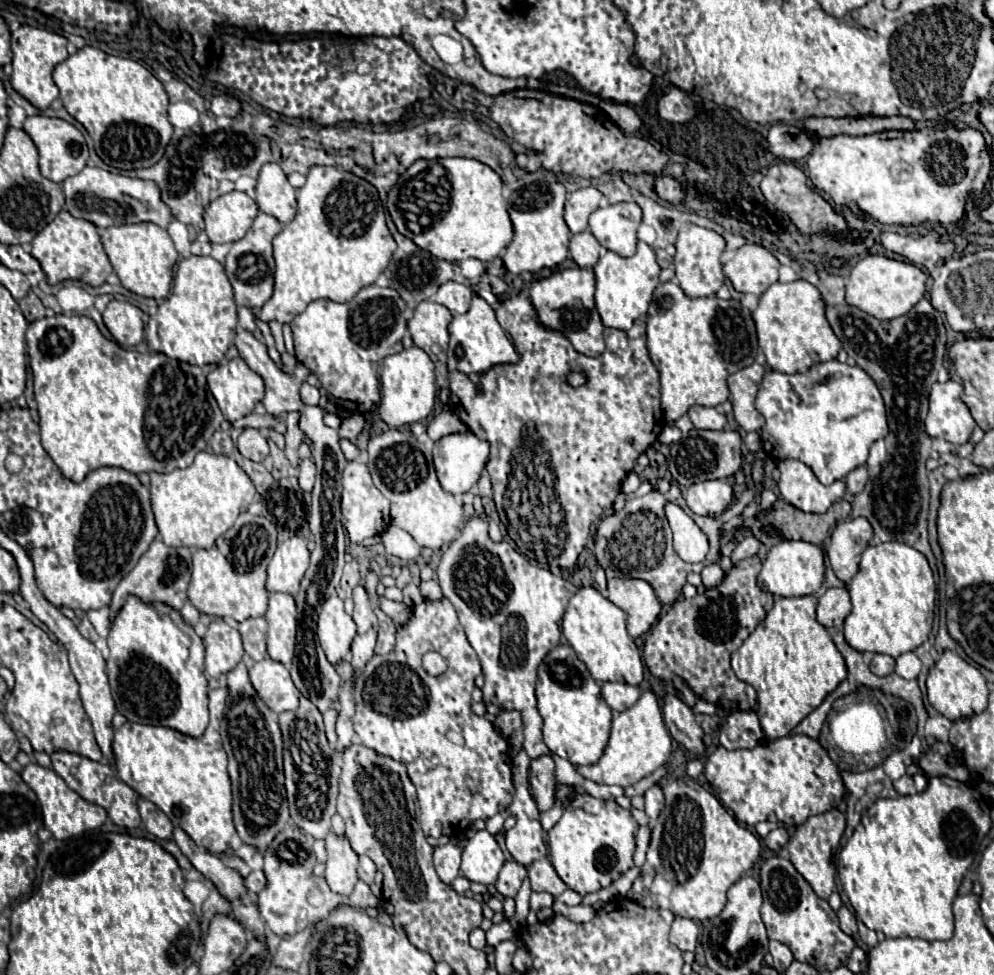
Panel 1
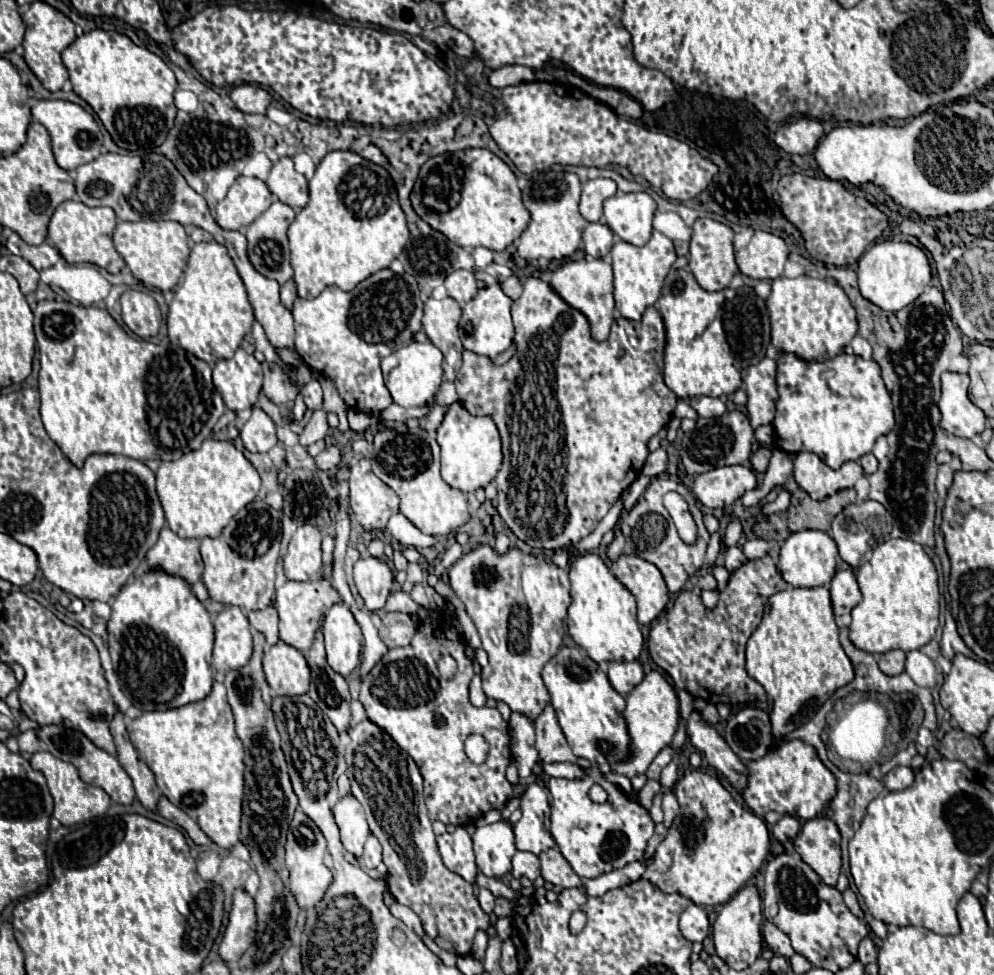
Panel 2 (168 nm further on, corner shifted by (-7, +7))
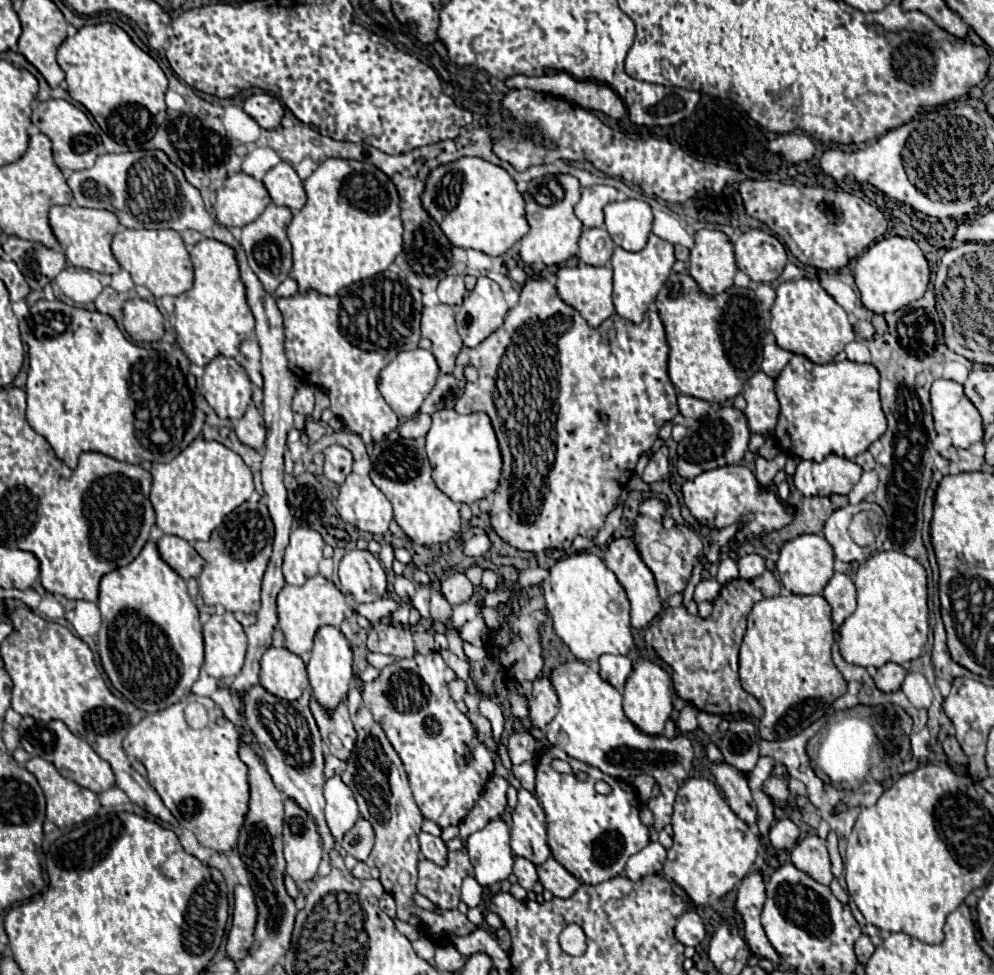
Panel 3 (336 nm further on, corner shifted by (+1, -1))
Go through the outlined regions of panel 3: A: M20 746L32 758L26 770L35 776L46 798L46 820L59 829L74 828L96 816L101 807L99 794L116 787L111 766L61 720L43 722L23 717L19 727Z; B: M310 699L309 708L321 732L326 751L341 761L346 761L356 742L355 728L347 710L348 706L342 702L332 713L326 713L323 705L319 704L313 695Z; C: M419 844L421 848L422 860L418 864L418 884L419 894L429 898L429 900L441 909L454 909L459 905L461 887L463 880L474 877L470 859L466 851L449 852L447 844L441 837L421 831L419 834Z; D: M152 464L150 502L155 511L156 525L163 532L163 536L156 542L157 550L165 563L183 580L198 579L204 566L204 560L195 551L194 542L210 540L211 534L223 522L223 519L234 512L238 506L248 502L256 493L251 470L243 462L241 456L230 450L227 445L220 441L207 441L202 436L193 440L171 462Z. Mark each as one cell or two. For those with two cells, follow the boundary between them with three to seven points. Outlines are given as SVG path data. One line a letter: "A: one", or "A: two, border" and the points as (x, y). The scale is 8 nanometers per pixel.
A: two, border (32, 757), (39, 756), (49, 760), (68, 779), (98, 794)
B: one
C: two, border (449, 852), (445, 866), (436, 865), (429, 859), (422, 857)
D: two, border (163, 535), (177, 535), (193, 545)

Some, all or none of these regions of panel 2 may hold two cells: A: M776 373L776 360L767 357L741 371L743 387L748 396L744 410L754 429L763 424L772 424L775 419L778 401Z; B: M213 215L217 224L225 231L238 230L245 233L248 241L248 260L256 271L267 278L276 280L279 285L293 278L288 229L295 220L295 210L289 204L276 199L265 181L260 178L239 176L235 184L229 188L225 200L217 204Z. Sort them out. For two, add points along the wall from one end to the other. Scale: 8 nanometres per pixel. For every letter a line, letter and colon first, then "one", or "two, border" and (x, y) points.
A: one
B: two, border (275, 198), (259, 215), (242, 230)

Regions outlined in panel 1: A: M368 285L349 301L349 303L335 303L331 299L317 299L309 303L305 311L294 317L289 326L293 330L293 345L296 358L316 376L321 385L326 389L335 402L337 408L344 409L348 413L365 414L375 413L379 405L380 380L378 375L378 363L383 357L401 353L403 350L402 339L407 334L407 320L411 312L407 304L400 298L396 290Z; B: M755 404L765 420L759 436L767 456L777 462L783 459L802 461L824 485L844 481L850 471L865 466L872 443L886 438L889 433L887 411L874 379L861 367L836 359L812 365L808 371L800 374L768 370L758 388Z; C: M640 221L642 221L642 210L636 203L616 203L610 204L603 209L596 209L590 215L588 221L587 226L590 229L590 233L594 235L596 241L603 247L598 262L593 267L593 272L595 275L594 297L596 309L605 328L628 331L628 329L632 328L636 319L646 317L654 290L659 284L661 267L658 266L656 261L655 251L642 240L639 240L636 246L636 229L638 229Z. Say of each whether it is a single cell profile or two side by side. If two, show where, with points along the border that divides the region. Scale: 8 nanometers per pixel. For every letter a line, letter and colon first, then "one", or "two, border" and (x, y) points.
A: one
B: one
C: two, border (637, 246), (630, 256), (621, 256), (612, 250), (603, 248)

